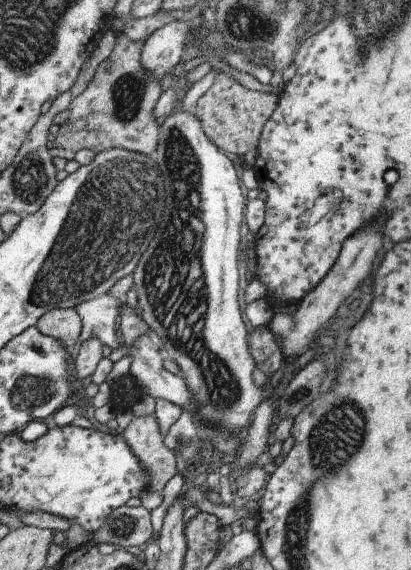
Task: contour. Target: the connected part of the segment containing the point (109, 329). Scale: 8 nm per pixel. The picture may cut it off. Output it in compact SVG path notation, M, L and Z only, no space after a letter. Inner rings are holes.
M105 294L75 305L75 312L81 321L81 332L77 336L79 343L95 338L111 350L121 346L116 341L119 316L117 307L123 303L124 298L115 299Z

